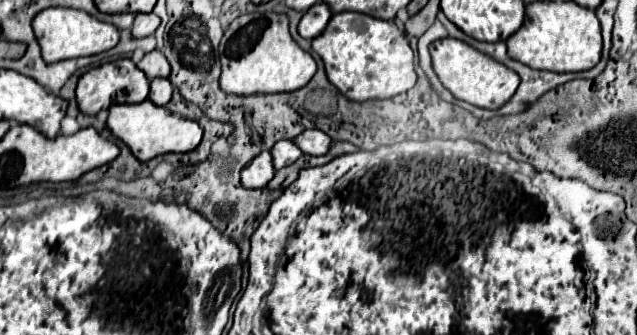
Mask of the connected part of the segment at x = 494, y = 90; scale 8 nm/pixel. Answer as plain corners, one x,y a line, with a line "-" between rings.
442,38
430,44
430,54
432,54
432,66
434,72
438,74
440,82
458,98
468,104
488,108
488,110
498,110
504,106
516,92
520,78
514,74
510,68
504,64
498,64
490,56
484,56
476,48
468,46
462,40
456,38

